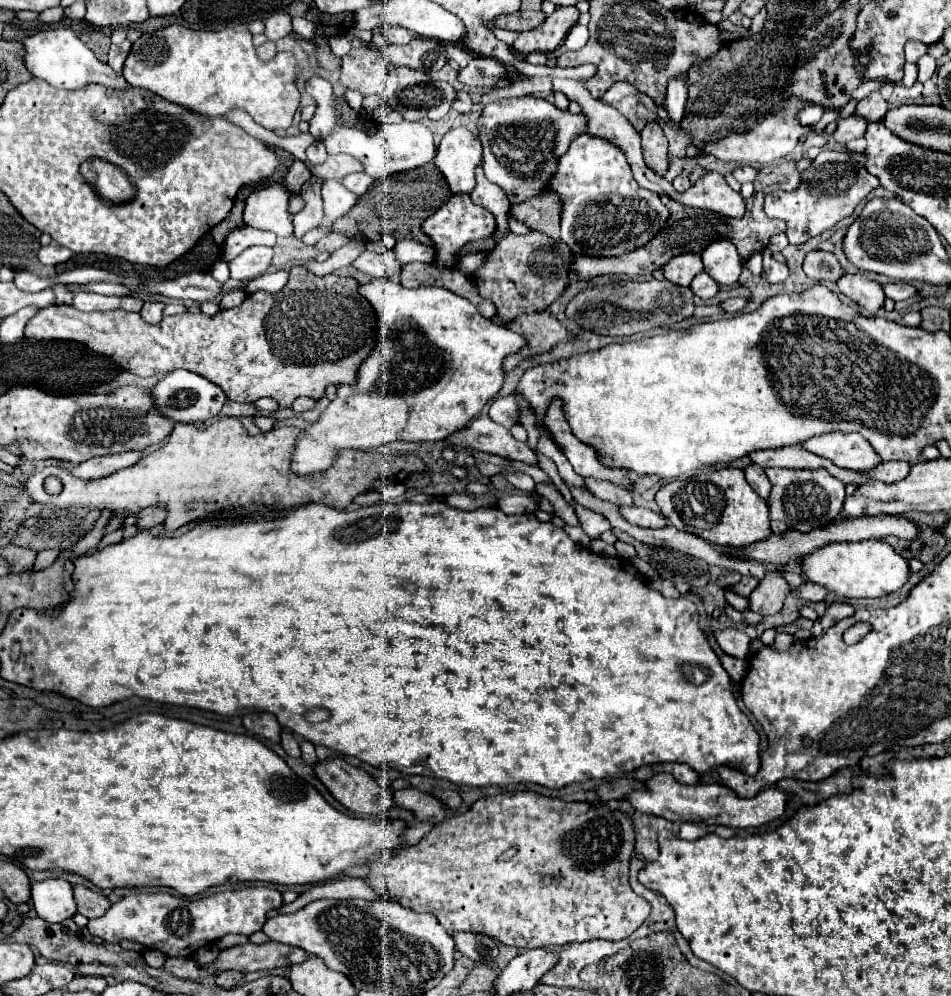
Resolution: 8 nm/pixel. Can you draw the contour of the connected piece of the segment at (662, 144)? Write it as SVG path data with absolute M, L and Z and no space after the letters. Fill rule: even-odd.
M649 123L641 131L641 139L643 139L643 159L647 167L655 175L665 177L669 169L669 161L667 161L667 139L663 135L663 129L655 123Z

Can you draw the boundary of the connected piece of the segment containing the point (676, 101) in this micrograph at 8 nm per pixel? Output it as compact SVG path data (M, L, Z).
M678 77L671 79L667 86L666 103L664 108L669 115L669 121L673 125L681 125L683 111L685 111L685 101L687 101L687 85L684 79Z

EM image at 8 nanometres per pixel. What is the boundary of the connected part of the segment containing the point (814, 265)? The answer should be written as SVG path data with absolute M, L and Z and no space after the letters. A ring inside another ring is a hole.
M821 249L807 253L807 257L805 257L805 261L803 261L803 271L805 271L813 281L821 281L821 283L837 281L837 279L843 275L837 257L835 257L833 253L821 251Z

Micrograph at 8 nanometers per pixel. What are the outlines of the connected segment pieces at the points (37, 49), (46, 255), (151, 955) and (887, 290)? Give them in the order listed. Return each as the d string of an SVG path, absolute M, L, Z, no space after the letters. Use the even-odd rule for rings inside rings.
M69 27L41 29L35 35L25 37L23 47L25 47L25 67L31 71L31 75L47 81L57 89L81 89L89 83L99 83L111 89L131 87L121 73L115 73L107 63L97 61L93 51Z
M47 245L37 251L37 257L45 265L59 265L59 263L65 263L67 259L71 259L73 253L65 247L59 247L59 245Z
M147 949L143 953L143 957L145 957L145 963L149 963L149 967L155 967L155 969L161 969L165 959L167 959L161 951L151 951L151 949Z
M885 283L881 287L883 287L885 297L889 297L893 301L905 301L905 299L917 295L917 289L913 285L907 285L907 283Z

